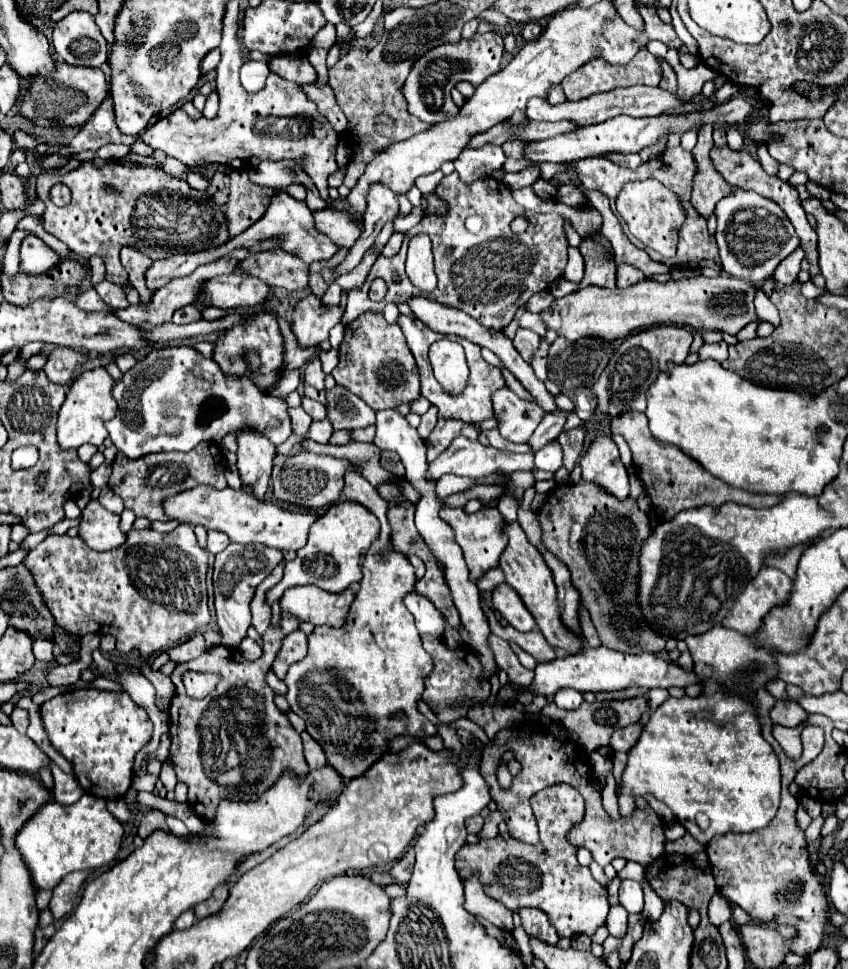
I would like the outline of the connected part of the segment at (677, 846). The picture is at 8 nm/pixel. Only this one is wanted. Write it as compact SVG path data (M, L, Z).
M686 833L684 837L676 839L676 841L666 841L664 843L666 853L680 853L680 855L694 855L698 851L704 851L704 845L700 845L690 833Z

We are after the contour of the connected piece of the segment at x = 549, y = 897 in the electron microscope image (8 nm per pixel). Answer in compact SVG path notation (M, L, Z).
M566 783L549 786L530 799L539 828L539 843L526 845L514 839L480 839L476 845L464 845L458 855L460 879L470 879L478 873L484 893L504 903L510 911L522 907L538 907L548 913L560 937L588 935L604 925L610 905L606 903L606 887L602 887L590 873L576 861L576 847L568 841L568 831L584 817L582 795Z

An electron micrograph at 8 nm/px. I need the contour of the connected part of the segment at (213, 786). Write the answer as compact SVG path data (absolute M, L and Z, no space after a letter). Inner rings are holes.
M282 613L282 617L284 619L278 629L268 627L268 631L264 633L264 653L260 659L248 661L242 657L242 653L236 647L218 645L218 647L206 649L198 659L192 659L188 663L178 663L170 675L170 679L176 687L176 695L174 695L174 699L170 703L170 711L168 711L170 739L172 739L168 761L176 769L178 779L188 785L188 805L202 819L214 819L214 811L216 811L220 799L236 799L236 801L238 799L256 799L282 775L284 769L298 771L298 775L308 773L308 763L306 763L304 751L302 751L302 739L296 733L296 729L290 725L286 713L278 711L278 707L274 705L274 691L268 687L268 683L264 679L266 671L270 669L270 665L282 645L282 639L290 631L298 629L298 621L292 615ZM188 669L200 671L200 673L218 673L222 677L222 681L204 699L192 699L186 695L184 685L182 685L182 675ZM232 749L234 749L234 765L228 761L232 757Z

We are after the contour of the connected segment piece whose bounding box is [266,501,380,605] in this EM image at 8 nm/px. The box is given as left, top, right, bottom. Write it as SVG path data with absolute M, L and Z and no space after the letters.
M354 501L334 503L310 527L308 543L296 553L296 559L286 563L284 579L267 592L268 605L274 605L286 589L298 587L298 585L316 585L324 591L340 593L348 589L352 583L360 583L362 581L362 553L366 553L370 545L378 539L378 531L380 531L380 523L376 515L366 511L360 503L354 503Z

